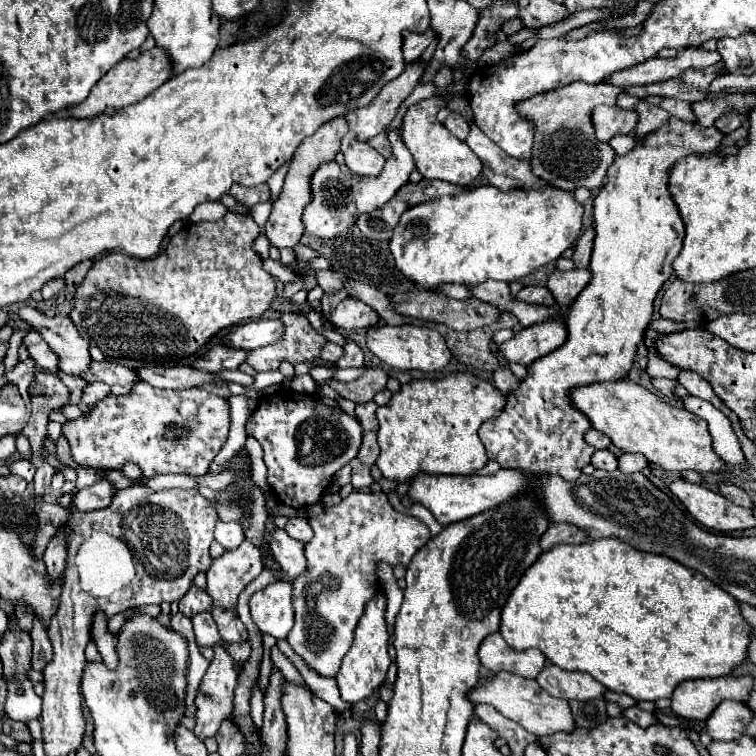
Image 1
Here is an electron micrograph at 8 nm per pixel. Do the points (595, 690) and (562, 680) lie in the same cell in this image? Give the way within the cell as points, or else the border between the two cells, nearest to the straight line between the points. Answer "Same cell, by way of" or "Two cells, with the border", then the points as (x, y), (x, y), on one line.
Same cell, by way of (582, 679)

